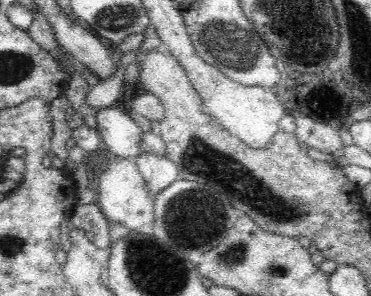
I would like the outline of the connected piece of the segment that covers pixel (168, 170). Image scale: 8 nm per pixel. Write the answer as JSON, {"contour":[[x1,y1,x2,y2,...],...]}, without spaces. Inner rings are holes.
{"contour":[[143,148,135,156,134,162,144,176,153,198,179,177,177,165,169,160,165,154,160,155,153,150]]}

